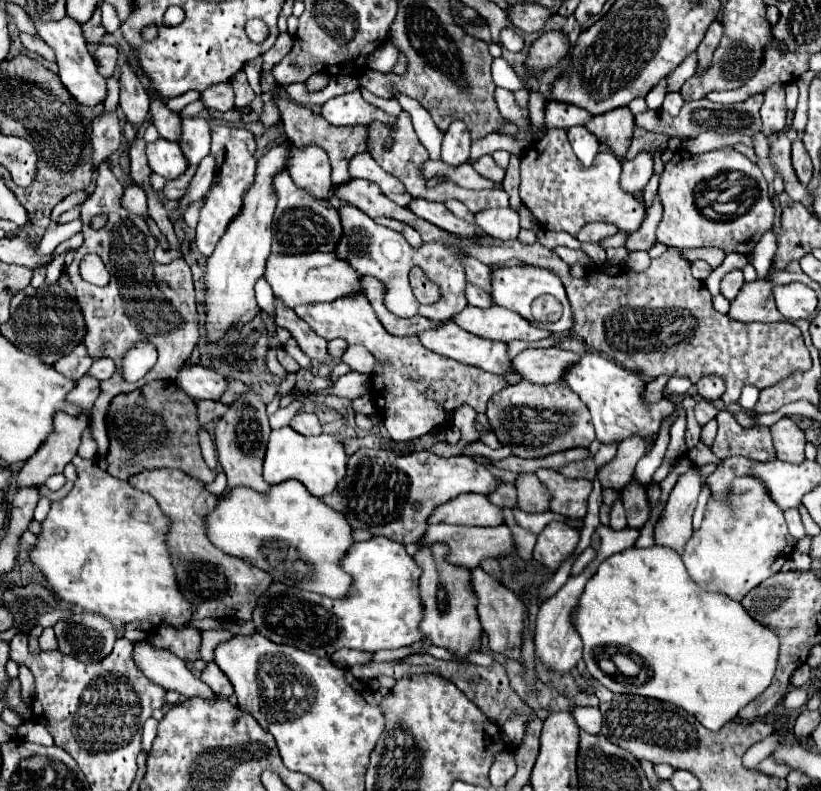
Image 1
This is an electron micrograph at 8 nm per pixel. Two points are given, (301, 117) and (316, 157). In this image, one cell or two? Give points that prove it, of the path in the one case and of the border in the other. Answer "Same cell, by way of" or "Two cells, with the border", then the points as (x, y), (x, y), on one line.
Two cells, with the border (293, 146), (304, 148), (315, 145), (324, 149), (330, 155), (334, 183)

